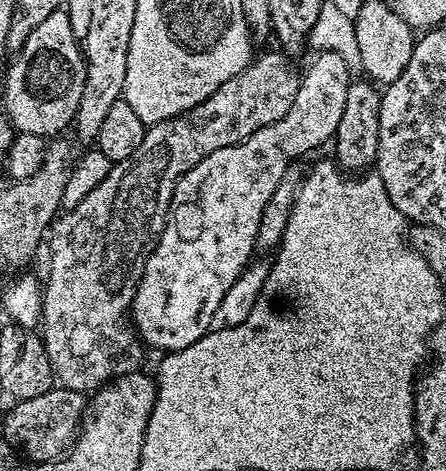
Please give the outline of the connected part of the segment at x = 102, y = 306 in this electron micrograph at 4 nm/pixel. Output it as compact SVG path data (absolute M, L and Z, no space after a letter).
M274 50L265 52L260 59L259 56L252 58L245 70L222 83L205 101L201 101L201 105L172 119L150 124L135 152L118 160L108 175L84 199L74 204L72 211L64 210L56 218L49 231L51 272L47 279L45 275L41 334L62 386L91 393L118 375L127 375L144 366L145 344L133 326L129 312L141 285L147 256L159 242L165 213L171 210L173 189L180 180L180 172L187 170L195 160L201 161L209 157L209 153L217 153L217 149L237 145L257 133L257 129L265 129L265 125L273 125L273 121L281 121L281 117L289 113L293 97L299 92L301 71L291 64L294 62L282 50Z

